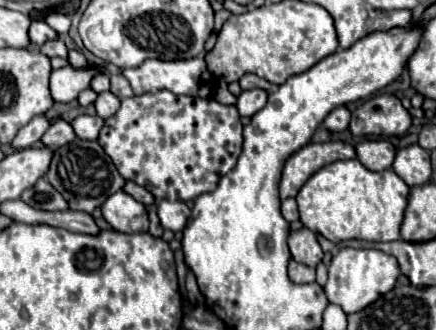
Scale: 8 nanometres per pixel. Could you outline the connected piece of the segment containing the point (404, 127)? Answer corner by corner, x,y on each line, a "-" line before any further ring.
391,94
375,96
373,100
365,100
351,118
351,134
353,136
403,136
411,126
411,114
403,108
401,100

